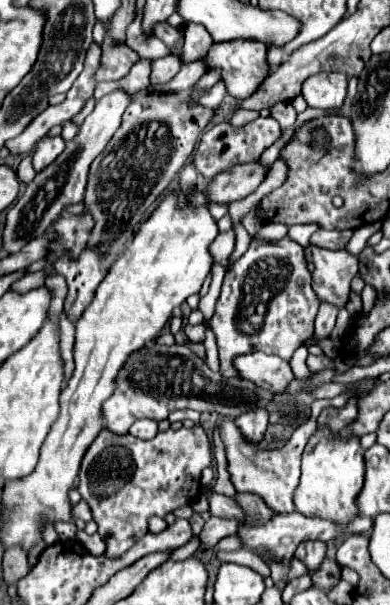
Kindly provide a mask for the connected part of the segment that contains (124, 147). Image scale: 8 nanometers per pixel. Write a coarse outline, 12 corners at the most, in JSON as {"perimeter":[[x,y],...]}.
{"perimeter":[[132,100],[92,162],[86,250],[58,258],[80,318],[214,110]]}

